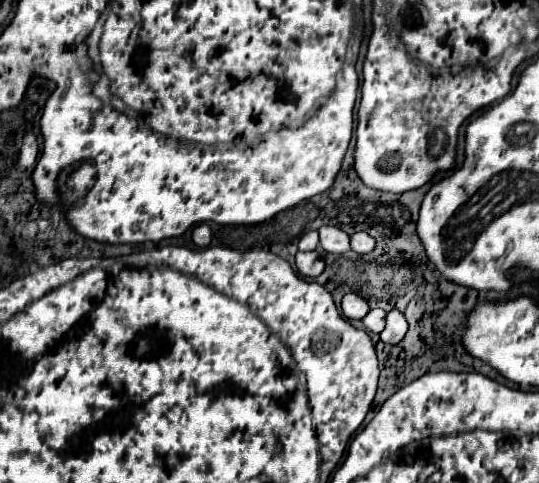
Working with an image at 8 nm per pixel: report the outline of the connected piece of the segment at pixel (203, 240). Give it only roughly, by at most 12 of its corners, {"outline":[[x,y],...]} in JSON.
{"outline":[[206,223],[194,227],[194,243],[208,247],[212,233]]}

